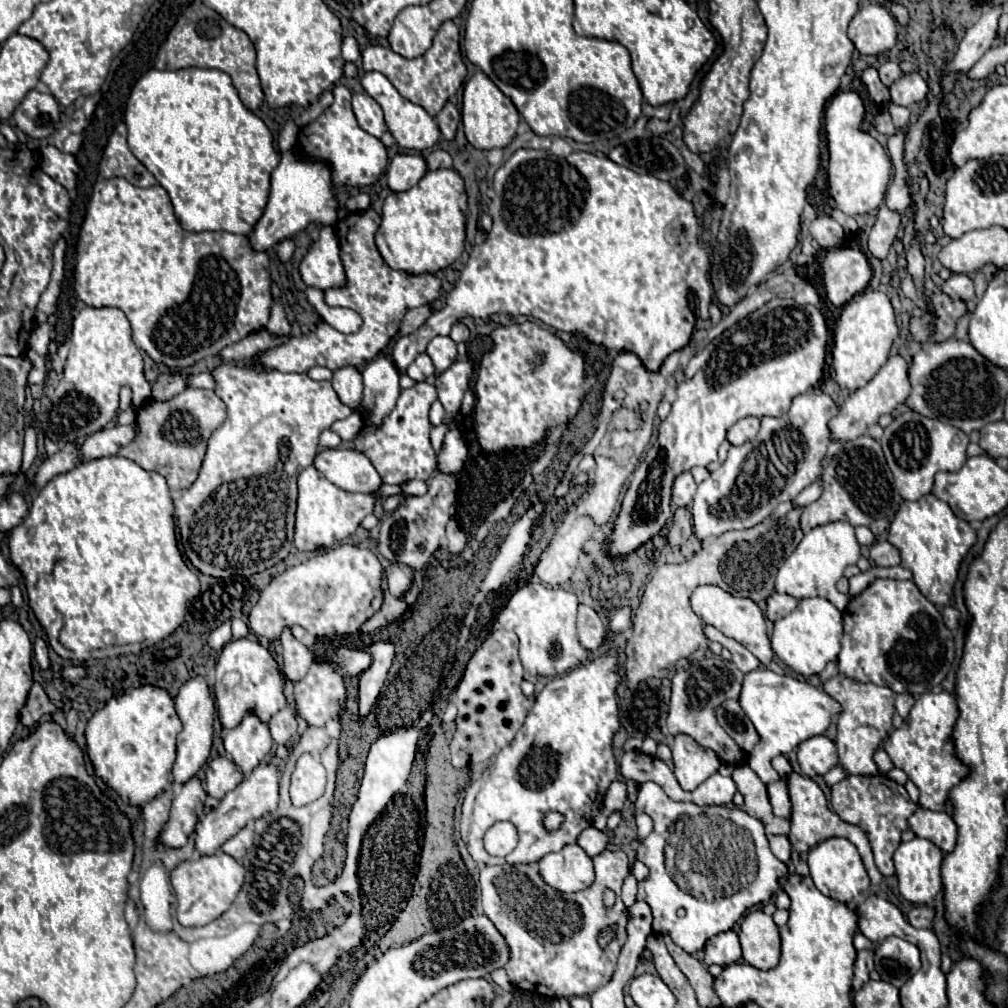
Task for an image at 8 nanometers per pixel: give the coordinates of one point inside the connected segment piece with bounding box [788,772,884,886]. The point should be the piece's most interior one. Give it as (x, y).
(812, 821)

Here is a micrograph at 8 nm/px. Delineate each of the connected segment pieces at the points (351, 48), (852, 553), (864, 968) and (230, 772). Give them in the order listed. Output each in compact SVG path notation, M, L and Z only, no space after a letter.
M348 36L342 40L342 56L348 62L358 62L360 58L360 50L358 50L358 42L354 36Z
M832 522L818 526L808 534L804 534L802 542L780 566L776 574L776 592L794 596L798 600L808 596L822 596L828 598L838 610L844 610L850 598L836 590L836 582L842 578L844 568L856 564L858 558L860 558L860 546L854 536L854 528L848 522Z
M860 950L858 952L858 958L854 964L854 980L852 980L854 992L858 992L858 988L862 988L862 984L866 984L870 980L870 970L874 968L872 956L874 956L872 950Z
M214 758L206 768L204 788L216 800L222 800L222 796L234 790L240 782L242 782L242 774L236 768L236 764L228 758Z

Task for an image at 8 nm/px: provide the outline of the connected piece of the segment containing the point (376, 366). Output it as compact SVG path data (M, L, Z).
M378 356L364 370L364 400L360 412L372 424L380 424L382 418L394 408L400 394L400 372L392 358Z

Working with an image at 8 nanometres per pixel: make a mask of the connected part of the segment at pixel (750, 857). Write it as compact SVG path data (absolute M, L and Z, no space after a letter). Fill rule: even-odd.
M646 782L640 786L638 800L634 806L636 806L636 812L646 812L654 820L654 830L650 832L650 836L638 844L638 860L650 868L650 876L638 882L638 900L644 900L652 908L652 914L654 914L652 930L672 936L672 940L688 954L702 950L706 946L706 940L710 940L710 936L732 930L732 926L750 908L768 904L774 890L780 888L780 878L786 876L788 872L786 864L782 864L770 850L764 824L740 808L730 810L730 806L704 806L704 812L702 812L702 806L698 808L692 802L670 800L664 794L664 790L654 782ZM678 908L686 910L686 918L678 918L676 914Z

